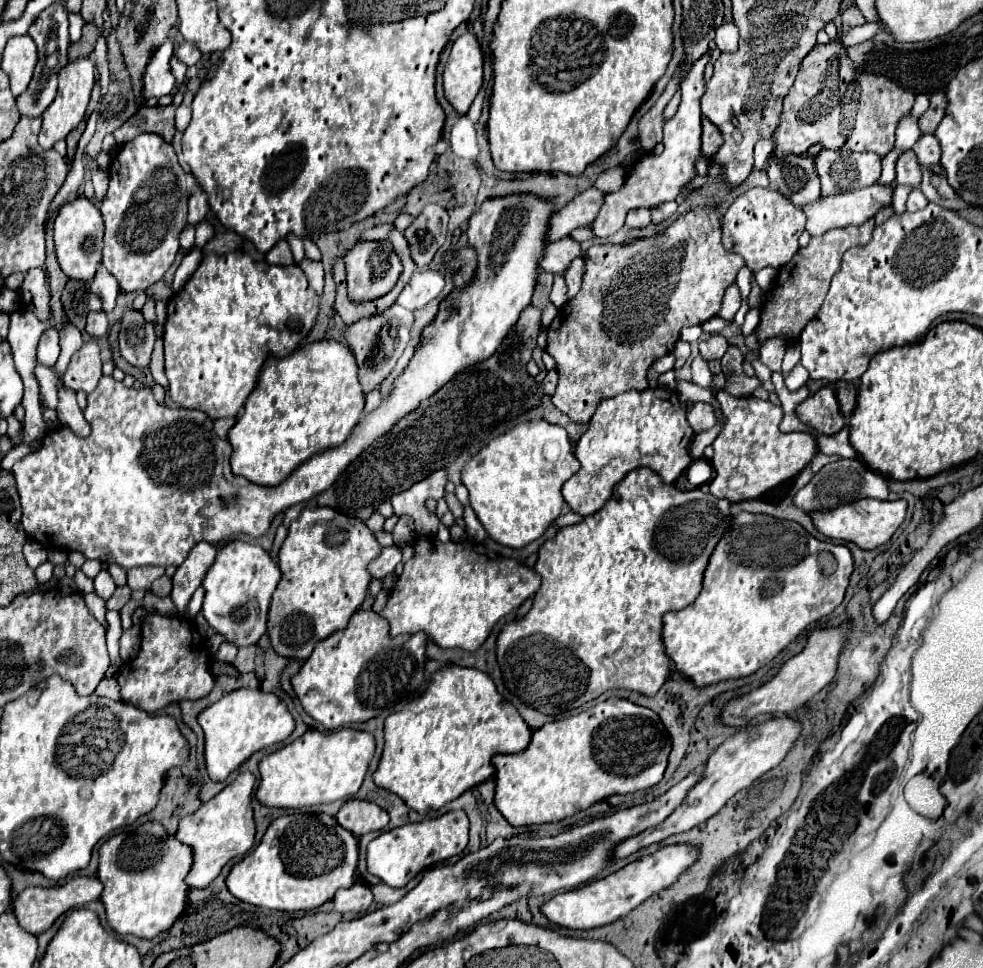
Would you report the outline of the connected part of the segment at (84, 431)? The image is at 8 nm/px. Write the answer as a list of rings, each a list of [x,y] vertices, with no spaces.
[[[62,387],[58,391],[58,407],[56,407],[56,413],[58,413],[58,419],[62,423],[66,423],[76,435],[80,437],[86,437],[90,433],[90,425],[86,423],[78,403],[76,403],[76,393],[68,387]]]

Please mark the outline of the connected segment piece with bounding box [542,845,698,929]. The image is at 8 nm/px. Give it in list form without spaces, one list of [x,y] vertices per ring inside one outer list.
[[[688,845],[662,847],[652,855],[646,855],[634,863],[628,863],[626,867],[622,867],[620,871],[604,879],[598,879],[584,887],[552,897],[542,905],[542,913],[554,925],[564,929],[594,929],[594,927],[608,925],[628,915],[634,907],[638,907],[650,895],[662,891],[664,887],[670,887],[678,879],[678,875],[684,873],[696,861],[696,857],[698,857],[696,847],[688,847]]]

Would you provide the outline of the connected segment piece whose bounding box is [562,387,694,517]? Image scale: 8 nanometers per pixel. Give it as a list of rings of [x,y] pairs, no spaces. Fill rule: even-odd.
[[[666,387],[646,391],[626,391],[602,399],[588,423],[588,431],[576,443],[580,469],[564,483],[562,495],[568,507],[578,515],[596,513],[612,495],[612,487],[626,473],[638,467],[650,467],[666,483],[672,483],[692,463],[688,445],[694,431],[686,421],[678,393]]]

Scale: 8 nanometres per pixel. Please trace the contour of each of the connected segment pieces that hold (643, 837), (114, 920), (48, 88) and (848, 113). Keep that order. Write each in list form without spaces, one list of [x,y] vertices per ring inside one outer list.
[[[778,717],[778,719],[766,721],[762,725],[756,725],[748,731],[740,731],[740,733],[734,733],[732,737],[728,737],[710,755],[710,759],[706,761],[706,765],[702,769],[702,779],[692,787],[692,791],[688,791],[684,803],[664,823],[660,823],[656,827],[648,827],[648,831],[616,843],[616,847],[612,849],[612,855],[610,855],[612,863],[636,853],[642,847],[648,847],[652,843],[660,843],[670,835],[684,833],[684,831],[708,821],[712,815],[716,815],[726,805],[726,801],[736,791],[750,787],[758,777],[762,777],[766,771],[776,767],[780,763],[780,759],[786,757],[786,753],[790,751],[790,747],[794,745],[798,735],[800,735],[800,723],[798,721],[788,719],[788,717]]]
[[[146,823],[138,827],[136,831],[128,833],[116,833],[110,839],[106,839],[100,847],[100,867],[98,867],[98,879],[104,885],[104,891],[100,895],[100,901],[104,905],[106,901],[106,919],[108,925],[122,935],[136,935],[144,939],[154,939],[160,933],[168,931],[174,921],[182,915],[186,909],[186,875],[192,867],[192,849],[184,843],[178,843],[176,837],[168,835],[162,825],[158,823]]]
[[[52,3],[48,5],[30,25],[28,35],[34,39],[34,43],[38,45],[38,65],[34,71],[34,77],[28,85],[28,89],[18,97],[18,109],[20,115],[28,115],[28,117],[38,117],[44,113],[44,109],[52,103],[54,95],[56,95],[56,83],[58,83],[58,71],[68,63],[68,47],[70,47],[70,39],[68,39],[68,11],[64,7],[64,3]]]
[[[840,43],[814,45],[800,63],[796,81],[784,99],[780,127],[774,135],[774,155],[804,155],[810,145],[822,143],[830,149],[874,151],[884,157],[894,147],[894,131],[912,105],[914,93],[886,77],[856,71]]]

